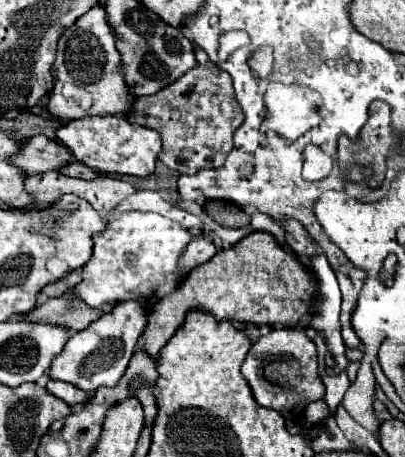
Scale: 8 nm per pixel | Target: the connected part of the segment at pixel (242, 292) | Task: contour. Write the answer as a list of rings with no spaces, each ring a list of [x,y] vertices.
[[[251,232],[229,250],[217,252],[209,262],[191,270],[177,292],[171,292],[161,300],[161,304],[157,304],[157,308],[149,310],[141,348],[149,356],[157,356],[185,320],[187,310],[213,312],[217,320],[237,320],[259,326],[281,324],[293,328],[303,316],[313,312],[315,294],[317,286],[313,284],[313,276],[295,254],[285,252],[267,232]]]

